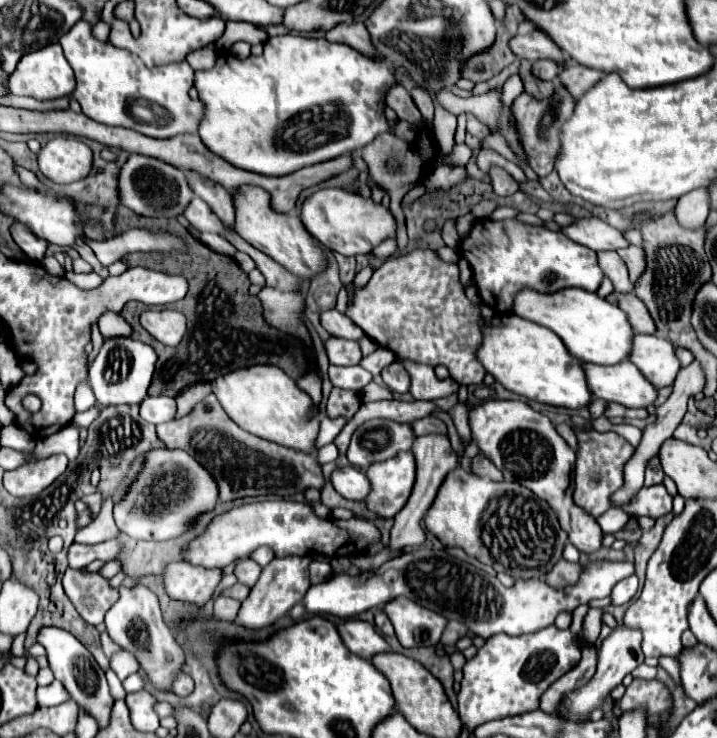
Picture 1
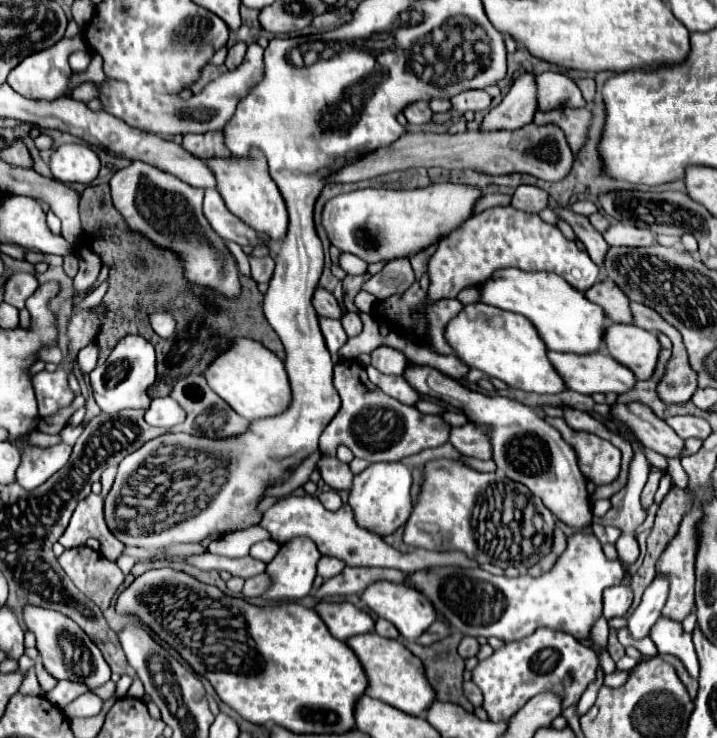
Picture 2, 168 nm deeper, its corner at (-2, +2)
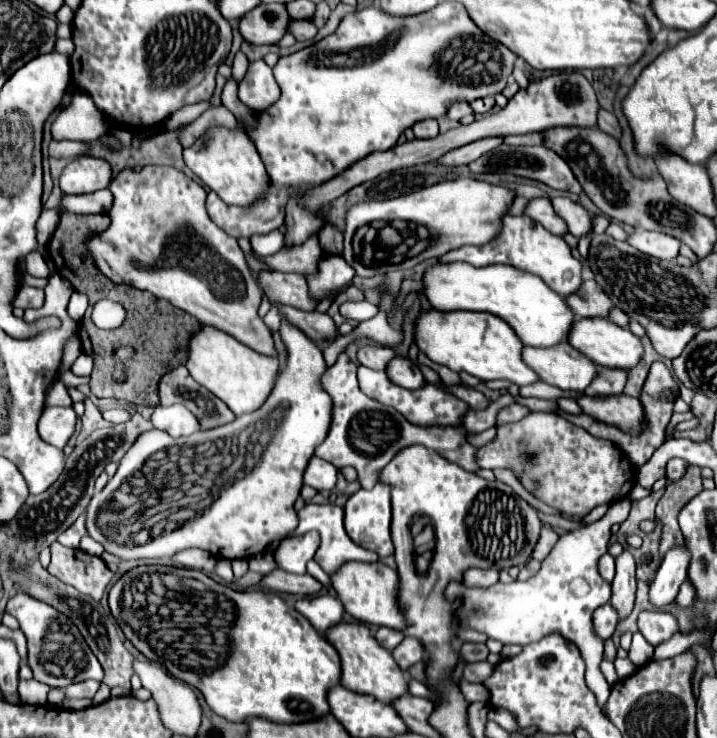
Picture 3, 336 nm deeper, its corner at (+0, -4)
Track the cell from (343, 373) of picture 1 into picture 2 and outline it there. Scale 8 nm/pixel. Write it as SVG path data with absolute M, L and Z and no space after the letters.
M367 366L367 374L369 380L373 384L377 384L379 388L383 388L387 394L391 394L395 400L403 402L403 404L411 404L415 406L415 402L421 398L421 394L417 394L403 376L387 376L387 374L379 374L379 370L375 370L373 366Z

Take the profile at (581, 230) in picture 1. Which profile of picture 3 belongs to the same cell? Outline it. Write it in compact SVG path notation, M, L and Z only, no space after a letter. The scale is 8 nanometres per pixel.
M635 230L627 236L627 242L637 248L643 254L655 256L659 260L673 260L679 252L679 240L673 240L671 236L665 236L661 232L647 232L647 230Z

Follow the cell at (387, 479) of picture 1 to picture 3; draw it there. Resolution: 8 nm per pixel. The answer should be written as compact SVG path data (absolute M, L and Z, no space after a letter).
M377 482L371 490L361 488L353 496L349 496L345 504L345 530L353 542L377 552L379 558L385 558L393 554L389 526L391 526L391 486L389 484Z

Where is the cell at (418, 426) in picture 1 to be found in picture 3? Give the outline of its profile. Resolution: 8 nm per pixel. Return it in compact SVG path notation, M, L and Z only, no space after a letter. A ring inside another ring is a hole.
M531 412L519 422L497 426L497 436L477 448L475 460L481 468L513 470L525 488L537 498L561 514L575 518L587 516L599 504L611 504L621 496L627 496L635 484L635 466L615 444L597 440L569 420L547 412ZM529 450L533 452L535 462L531 466L517 464L517 460L521 460L519 454Z

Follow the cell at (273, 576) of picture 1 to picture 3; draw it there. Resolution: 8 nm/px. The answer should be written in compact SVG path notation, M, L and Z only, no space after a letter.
M307 532L299 538L283 538L279 548L275 550L277 568L285 572L305 574L307 572L305 566L309 560L313 560L317 544L319 544L317 532Z

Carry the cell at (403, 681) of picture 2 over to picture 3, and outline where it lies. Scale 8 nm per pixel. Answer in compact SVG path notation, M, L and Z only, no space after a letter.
M341 624L341 628L333 628L333 632L325 632L325 638L333 644L333 648L341 656L343 672L341 672L341 686L347 690L373 696L385 704L391 704L409 692L409 674L407 670L399 668L393 660L391 652L385 650L369 632L365 624Z

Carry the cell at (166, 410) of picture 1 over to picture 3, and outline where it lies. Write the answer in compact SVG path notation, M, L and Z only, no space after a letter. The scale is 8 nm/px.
M181 404L157 406L153 416L151 416L151 424L157 430L165 430L173 438L189 436L189 434L199 430L197 418L185 406L181 406Z

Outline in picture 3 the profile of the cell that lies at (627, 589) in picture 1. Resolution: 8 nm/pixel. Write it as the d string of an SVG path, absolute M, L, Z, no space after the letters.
M607 602L607 604L603 604L601 608L597 608L597 612L593 612L593 614L595 614L595 616L593 616L593 622L595 622L597 634L599 634L603 640L611 638L611 634L615 632L615 628L617 628L617 624L619 624L619 614L617 614L617 610Z

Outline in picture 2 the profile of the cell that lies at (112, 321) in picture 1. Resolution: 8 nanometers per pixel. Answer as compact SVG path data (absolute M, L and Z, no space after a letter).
M91 342L91 344L85 346L83 350L79 350L77 362L79 362L79 368L81 368L81 372L83 372L85 376L97 366L97 356L99 356L99 350L97 350L97 344L95 344L95 342Z

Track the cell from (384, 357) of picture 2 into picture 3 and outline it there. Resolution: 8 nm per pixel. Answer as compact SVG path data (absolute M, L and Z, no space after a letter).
M367 346L359 350L359 362L371 370L387 370L389 362L397 356L393 348L383 348L383 346Z

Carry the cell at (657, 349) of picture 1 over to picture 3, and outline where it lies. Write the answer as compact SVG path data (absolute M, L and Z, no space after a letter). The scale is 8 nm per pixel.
M577 320L577 324L573 324L573 336L569 338L569 344L573 344L573 348L579 352L585 352L585 356L589 356L597 366L605 368L629 372L643 360L641 340L631 330L621 328L611 320Z

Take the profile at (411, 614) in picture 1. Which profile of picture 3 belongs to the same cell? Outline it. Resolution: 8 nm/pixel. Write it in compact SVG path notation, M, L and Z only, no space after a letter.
M381 560L373 564L345 564L341 572L331 576L333 588L337 590L339 598L345 604L345 612L349 612L353 618L365 624L375 626L387 626L403 632L409 628L409 622L405 620L405 614L397 602L399 598L399 576L397 570L385 566Z

